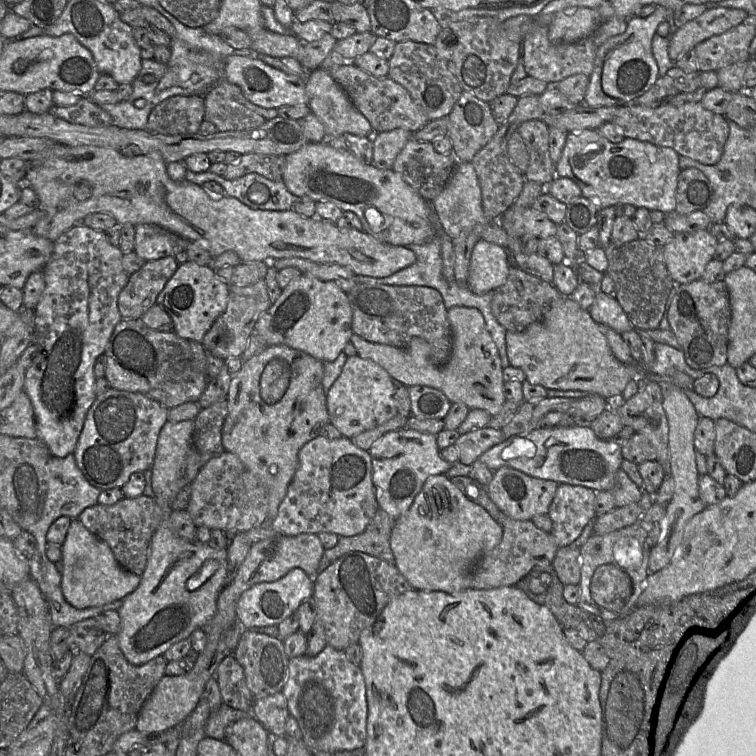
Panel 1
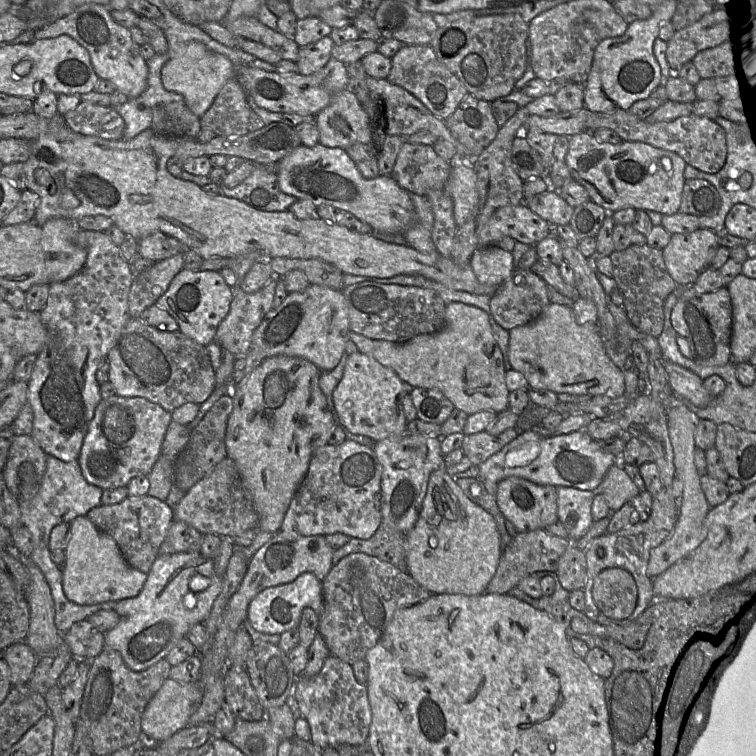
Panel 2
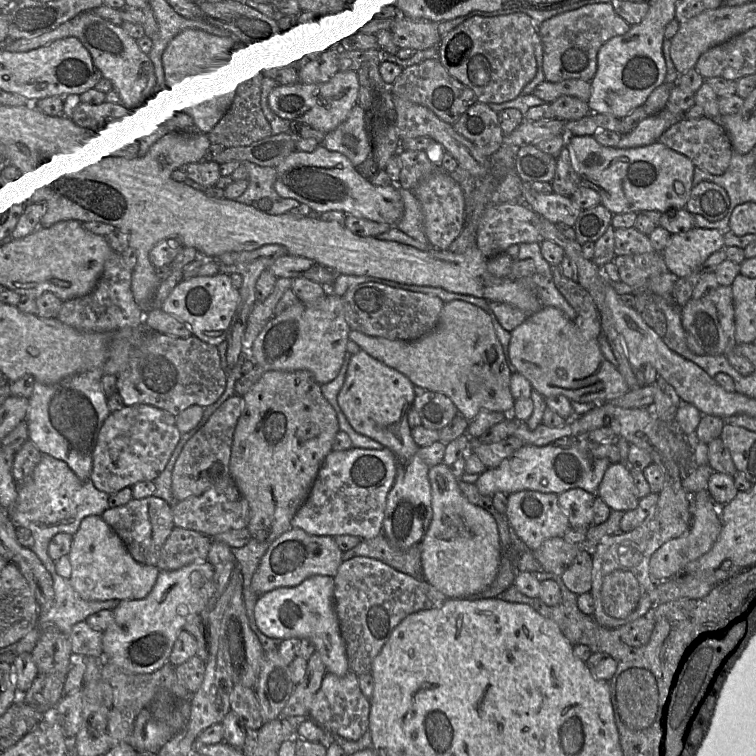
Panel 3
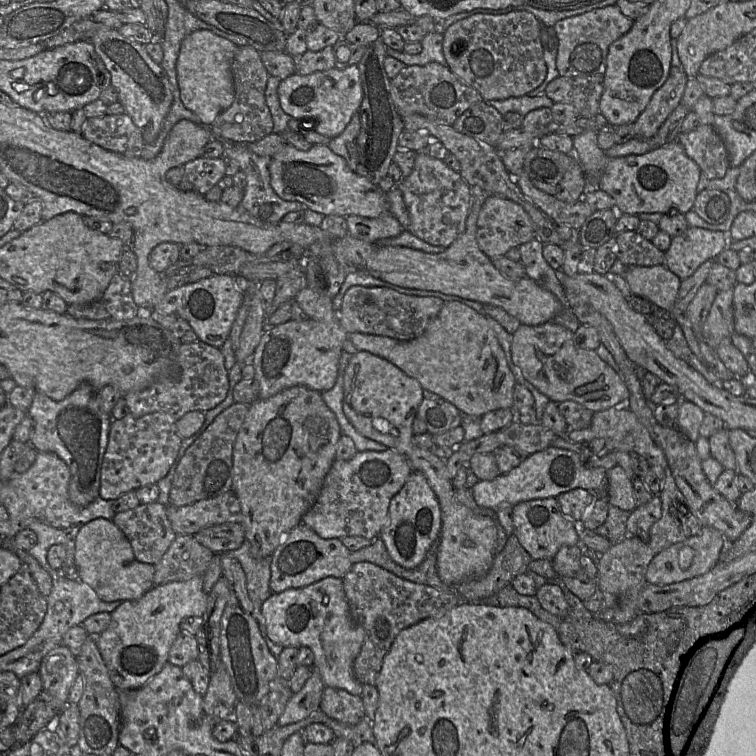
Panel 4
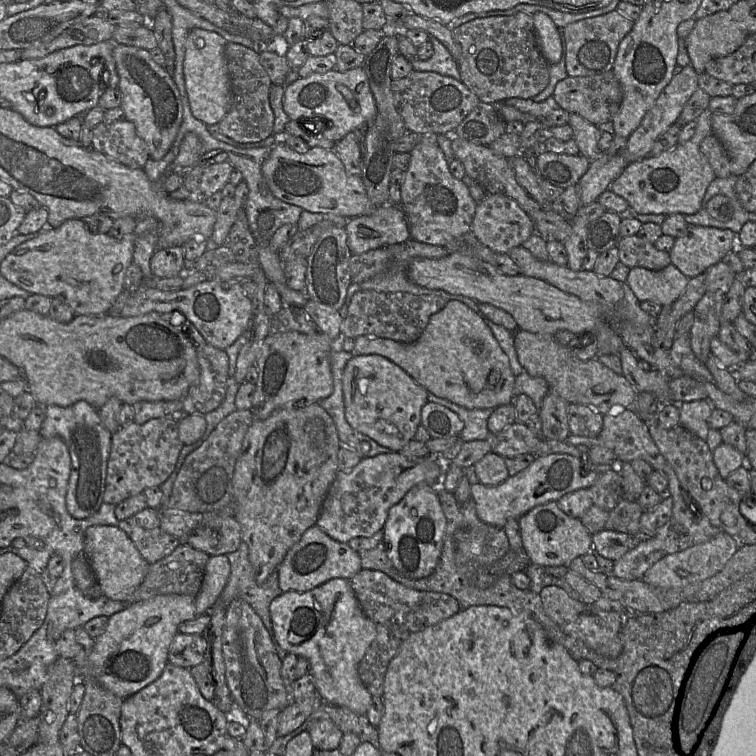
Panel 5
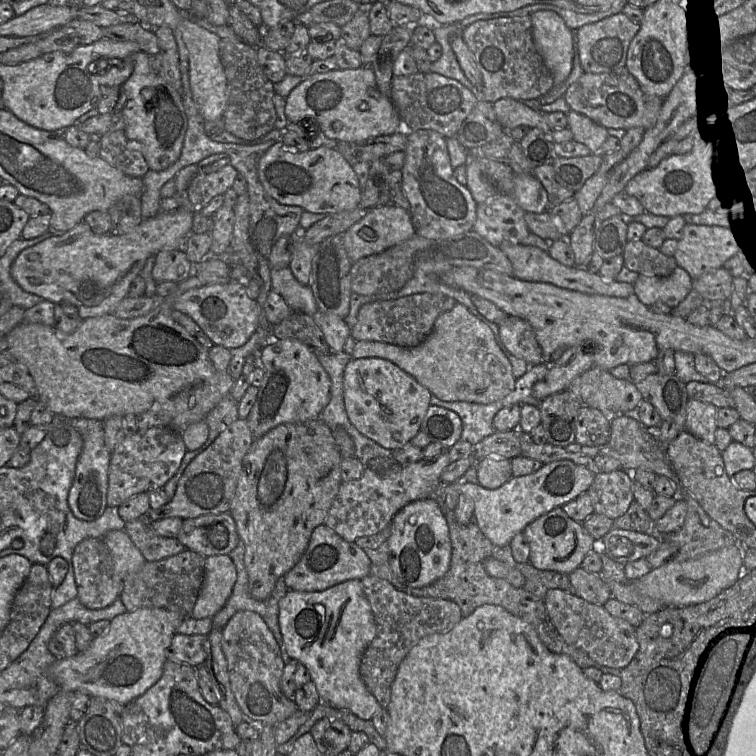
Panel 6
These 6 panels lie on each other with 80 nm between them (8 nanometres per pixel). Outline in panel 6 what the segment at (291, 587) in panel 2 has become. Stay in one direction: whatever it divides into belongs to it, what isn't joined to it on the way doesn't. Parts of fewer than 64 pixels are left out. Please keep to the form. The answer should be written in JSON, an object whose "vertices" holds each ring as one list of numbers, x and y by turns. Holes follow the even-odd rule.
{"vertices":[[348,580,323,591,289,590,279,602,279,625,289,656,308,669,322,702,349,710,363,720,371,720,377,712,383,710,360,675,363,653,377,634,374,614,363,591,361,580]]}

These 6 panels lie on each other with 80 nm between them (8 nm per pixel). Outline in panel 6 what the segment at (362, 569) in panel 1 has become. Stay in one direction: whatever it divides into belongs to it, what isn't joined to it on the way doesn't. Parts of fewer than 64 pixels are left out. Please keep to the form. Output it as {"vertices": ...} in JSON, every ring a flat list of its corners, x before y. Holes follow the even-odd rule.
{"vertices":[[373,575,362,578,361,585,374,614,377,634,363,653,360,675,367,689,387,710,398,668,411,649,428,636,450,631,463,616,459,605,451,600,416,597]]}

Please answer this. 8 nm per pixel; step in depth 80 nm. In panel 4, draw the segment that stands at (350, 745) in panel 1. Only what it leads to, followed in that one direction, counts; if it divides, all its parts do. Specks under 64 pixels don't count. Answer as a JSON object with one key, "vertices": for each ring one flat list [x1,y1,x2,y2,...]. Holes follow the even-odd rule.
{"vertices":[[328,686,323,690,320,710,329,717,348,725,358,724,366,715,361,696]]}

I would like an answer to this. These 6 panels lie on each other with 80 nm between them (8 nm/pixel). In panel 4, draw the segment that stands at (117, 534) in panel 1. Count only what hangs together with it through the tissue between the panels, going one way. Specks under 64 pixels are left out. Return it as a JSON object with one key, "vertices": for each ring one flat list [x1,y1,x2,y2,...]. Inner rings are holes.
{"vertices":[[156,501,114,515,113,523,129,540,138,561,155,565,175,540,166,511,167,506]]}

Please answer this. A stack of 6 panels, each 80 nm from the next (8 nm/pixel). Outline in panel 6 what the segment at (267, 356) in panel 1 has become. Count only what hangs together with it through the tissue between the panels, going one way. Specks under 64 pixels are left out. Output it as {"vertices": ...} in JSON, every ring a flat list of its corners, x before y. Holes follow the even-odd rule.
{"vertices":[[321,418,300,424,280,424,254,439,243,459,228,512,234,518,239,538,245,545,244,563,249,576,249,591,254,599,265,600,270,597,277,580,284,577,300,560,313,530,325,523,342,483,341,459,333,433]]}

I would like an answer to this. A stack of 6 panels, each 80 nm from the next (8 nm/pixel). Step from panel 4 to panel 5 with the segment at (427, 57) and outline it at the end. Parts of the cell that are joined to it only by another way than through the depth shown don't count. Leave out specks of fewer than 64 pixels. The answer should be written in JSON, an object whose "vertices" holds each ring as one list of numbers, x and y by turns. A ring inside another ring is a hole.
{"vertices":[[430,37,429,41,434,49,433,55,426,60,418,58,409,59,414,70,437,72,441,75,450,76,456,80,460,80,459,67,451,52,437,38]]}

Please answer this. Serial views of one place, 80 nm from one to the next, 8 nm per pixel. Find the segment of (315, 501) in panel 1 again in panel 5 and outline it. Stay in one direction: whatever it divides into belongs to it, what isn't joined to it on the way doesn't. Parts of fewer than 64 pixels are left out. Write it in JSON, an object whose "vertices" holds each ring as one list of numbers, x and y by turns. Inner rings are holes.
{"vertices":[[399,452,366,457,346,473,338,470,323,501,316,525,332,539,347,543,356,537,371,537,382,530,389,510,414,486,427,483,437,493,442,481,443,464,432,455,410,460]]}

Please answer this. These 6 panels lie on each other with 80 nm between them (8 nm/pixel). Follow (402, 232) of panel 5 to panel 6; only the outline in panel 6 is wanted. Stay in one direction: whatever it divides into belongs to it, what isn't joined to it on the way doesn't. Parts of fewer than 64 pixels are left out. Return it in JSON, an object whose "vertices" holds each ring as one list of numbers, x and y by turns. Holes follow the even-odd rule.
{"vertices":[[388,204,373,209,347,229,343,233,343,243,353,264,363,257,378,254,399,245,415,235,416,232,410,214,396,204]]}

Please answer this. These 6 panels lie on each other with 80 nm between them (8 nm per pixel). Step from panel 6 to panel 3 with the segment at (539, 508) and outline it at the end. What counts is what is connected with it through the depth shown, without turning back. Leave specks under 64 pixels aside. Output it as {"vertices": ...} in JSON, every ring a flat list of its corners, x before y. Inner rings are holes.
{"vertices":[[563,437,546,446,523,445,498,467,487,468,475,484,480,494,490,497,496,492,510,495,525,490,559,495,572,488,596,494,610,464,606,458,581,453,574,437]]}

